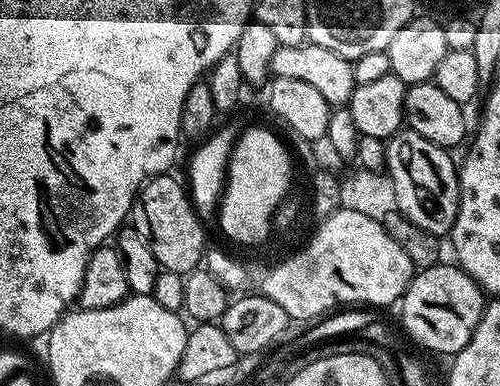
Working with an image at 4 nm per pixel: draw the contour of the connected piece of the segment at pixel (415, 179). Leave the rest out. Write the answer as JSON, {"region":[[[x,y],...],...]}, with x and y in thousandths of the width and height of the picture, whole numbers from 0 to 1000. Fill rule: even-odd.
{"region":[[[816,334],[792,339],[770,376],[770,443],[786,490],[792,541],[838,593],[876,614],[904,601],[922,518],[918,433],[898,402],[904,399],[892,383]]]}

